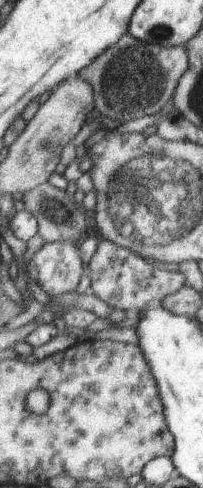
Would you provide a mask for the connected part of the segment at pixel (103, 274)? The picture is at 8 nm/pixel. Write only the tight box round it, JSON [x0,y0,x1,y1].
[88,239,186,314]

